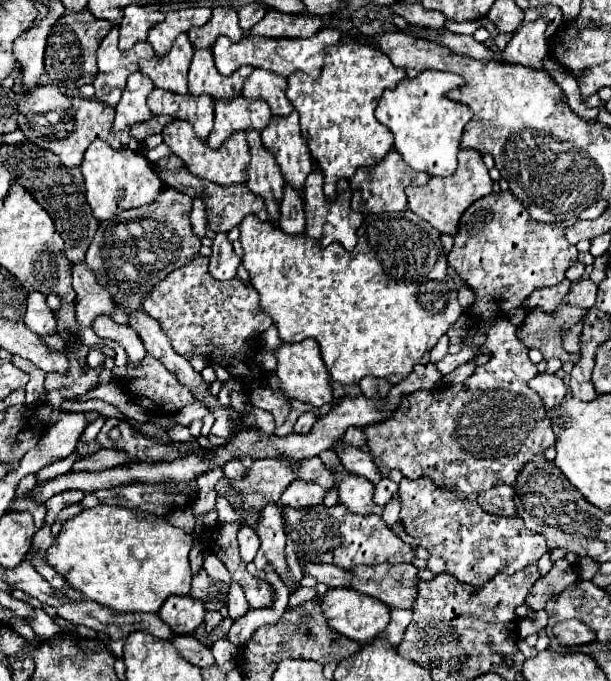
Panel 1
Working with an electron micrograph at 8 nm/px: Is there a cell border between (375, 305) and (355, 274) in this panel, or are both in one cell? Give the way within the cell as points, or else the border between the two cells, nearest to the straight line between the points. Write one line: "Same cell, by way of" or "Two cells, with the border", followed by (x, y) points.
Same cell, by way of (366, 289)

